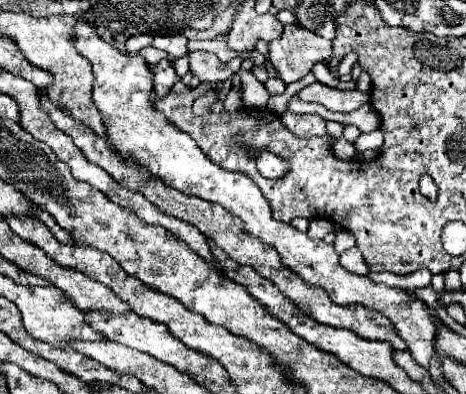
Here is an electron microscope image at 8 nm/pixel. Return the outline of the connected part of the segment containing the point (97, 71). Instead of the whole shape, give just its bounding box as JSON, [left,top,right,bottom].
[75,19,437,369]

